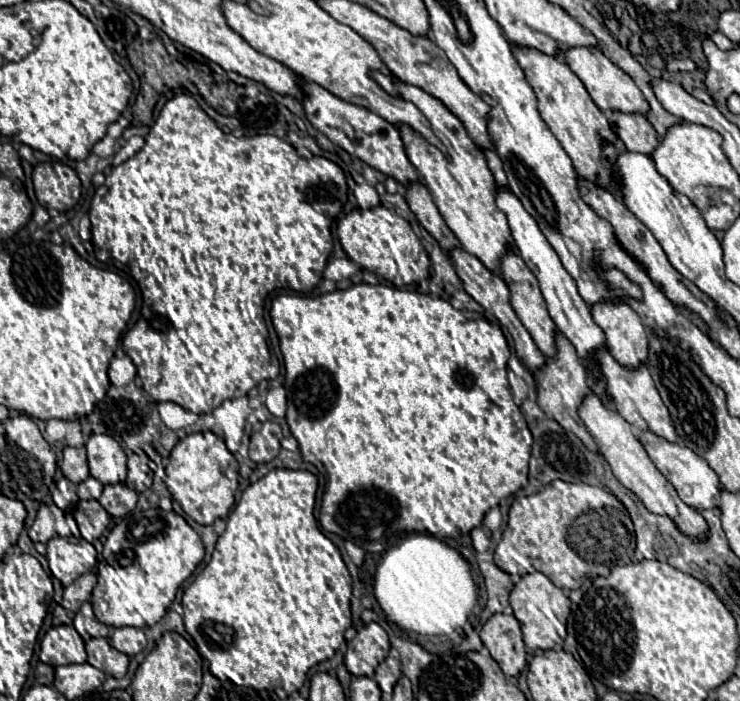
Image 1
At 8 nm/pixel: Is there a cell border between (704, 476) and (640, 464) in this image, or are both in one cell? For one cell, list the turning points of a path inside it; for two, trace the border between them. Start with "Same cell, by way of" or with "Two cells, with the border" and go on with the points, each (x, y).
Two cells, with the border (636, 437), (637, 440), (641, 441), (645, 452), (653, 461), (653, 464), (655, 464), (659, 472), (667, 480), (670, 480), (679, 498), (683, 500)

